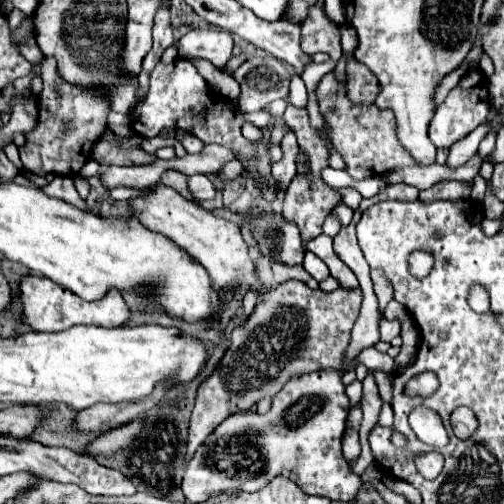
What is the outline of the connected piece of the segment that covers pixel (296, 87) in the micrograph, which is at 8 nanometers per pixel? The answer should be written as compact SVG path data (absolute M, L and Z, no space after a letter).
M298 75L292 77L292 83L290 83L290 97L288 97L288 103L296 105L296 107L306 107L306 101L308 101L308 93L306 93L306 85L302 79L298 79Z

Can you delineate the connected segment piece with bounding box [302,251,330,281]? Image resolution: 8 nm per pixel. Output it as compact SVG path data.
M310 251L306 253L302 265L304 265L304 269L306 269L306 271L316 279L316 281L324 281L324 279L330 275L328 269L326 269L326 265L324 265L324 263L314 255L314 253L310 253Z

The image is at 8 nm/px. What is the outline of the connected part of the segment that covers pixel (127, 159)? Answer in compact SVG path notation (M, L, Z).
M98 141L94 145L92 159L96 159L98 163L106 163L106 165L128 165L128 167L156 161L156 157L146 153L142 147L124 149L124 147L118 147L114 141Z

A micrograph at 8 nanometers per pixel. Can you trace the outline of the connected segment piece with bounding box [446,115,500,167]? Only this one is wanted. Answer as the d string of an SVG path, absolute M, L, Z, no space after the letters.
M496 115L492 123L482 123L482 125L480 125L476 131L472 131L466 139L454 143L454 145L450 147L450 155L448 155L448 163L446 163L446 165L448 165L448 167L456 167L456 165L466 163L466 161L478 151L478 143L480 143L482 137L486 135L488 127L498 127L498 125L500 125L500 115Z

